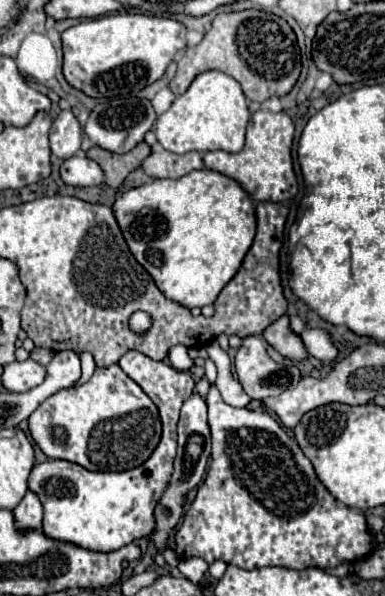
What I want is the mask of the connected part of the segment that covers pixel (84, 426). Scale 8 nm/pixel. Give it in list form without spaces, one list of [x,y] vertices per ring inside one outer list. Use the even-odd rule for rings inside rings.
[[[111,365],[109,369],[97,369],[87,383],[61,389],[45,399],[29,415],[29,431],[49,459],[65,459],[89,471],[129,471],[143,465],[155,451],[161,439],[161,419],[155,403],[143,393],[143,389],[129,379],[119,365]]]

